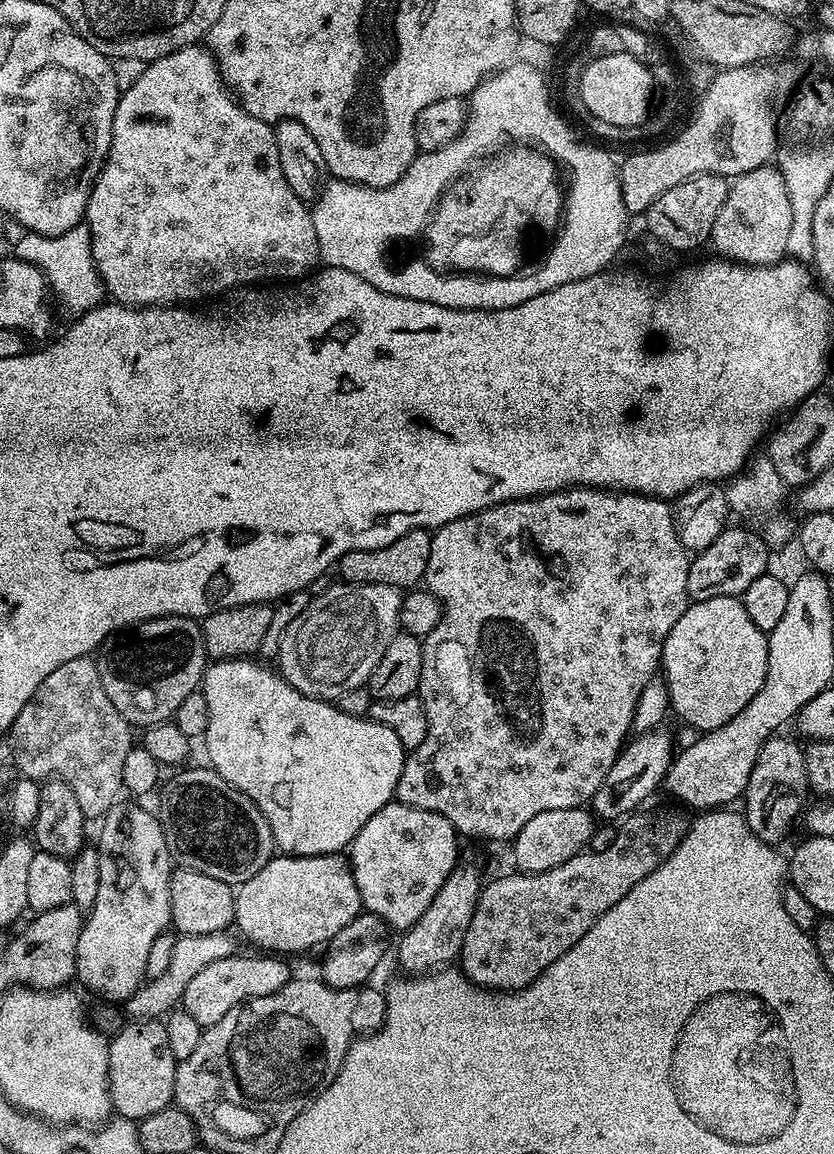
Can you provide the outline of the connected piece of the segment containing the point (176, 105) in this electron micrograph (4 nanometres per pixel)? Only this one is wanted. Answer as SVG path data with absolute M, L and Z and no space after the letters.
M199 43L187 44L185 48L179 48L151 61L145 67L142 78L138 78L138 82L134 82L130 90L120 93L120 101L114 114L112 145L88 199L86 228L92 234L92 257L107 295L115 303L127 304L133 308L176 306L181 302L188 302L184 300L204 300L207 296L218 295L219 292L228 294L241 286L304 278L317 267L315 264L320 260L320 247L314 234L312 213L309 205L300 200L298 194L294 194L294 190L286 182L286 174L282 174L282 162L278 162L278 146L273 125L254 118L239 104L221 78L216 59L207 47Z

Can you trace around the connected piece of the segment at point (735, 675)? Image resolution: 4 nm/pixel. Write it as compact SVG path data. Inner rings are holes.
M723 596L689 603L664 643L662 676L667 683L670 708L692 728L707 733L730 722L762 690L767 674L768 637L746 614L743 599Z

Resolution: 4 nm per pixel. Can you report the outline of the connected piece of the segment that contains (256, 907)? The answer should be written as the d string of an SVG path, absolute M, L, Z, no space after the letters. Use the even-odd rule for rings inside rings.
M287 854L273 855L272 860L266 866L262 866L262 870L258 870L258 874L254 874L254 878L250 878L245 884L239 885L236 892L236 919L235 927L240 927L240 932L252 944L257 944L257 949L263 950L268 954L288 954L284 952L304 952L307 948L319 949L321 946L327 945L328 941L334 939L342 929L350 926L350 922L354 922L354 918L359 916L362 911L360 895L358 894L358 886L354 882L354 874L352 873L352 865L343 855L335 856L289 856Z

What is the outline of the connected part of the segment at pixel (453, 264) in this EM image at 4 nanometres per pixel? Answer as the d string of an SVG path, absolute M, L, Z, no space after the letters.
M532 146L504 151L497 151L489 164L481 163L441 195L426 229L431 267L456 274L510 276L521 271L524 243L534 234L534 226L531 232L528 224L550 224L550 234L559 229L566 188L557 161Z

